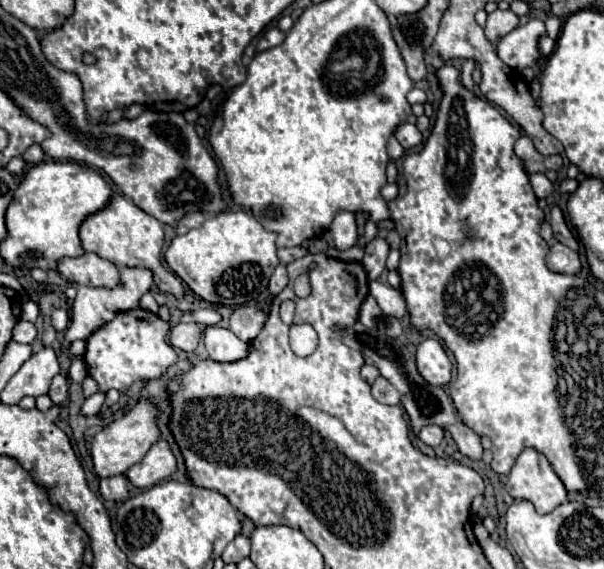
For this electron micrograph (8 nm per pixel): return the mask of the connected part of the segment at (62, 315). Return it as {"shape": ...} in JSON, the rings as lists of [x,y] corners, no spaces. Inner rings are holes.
{"shape":[[[57,309],[57,311],[53,313],[53,327],[55,327],[57,331],[65,331],[65,329],[69,327],[69,311]]]}

